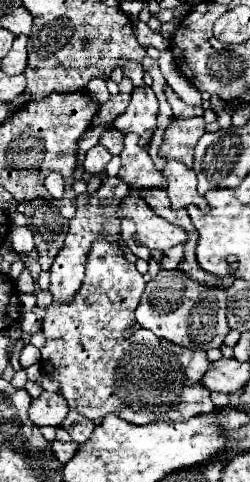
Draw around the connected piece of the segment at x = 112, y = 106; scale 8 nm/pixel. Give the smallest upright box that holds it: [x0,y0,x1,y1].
[94,78,132,126]

